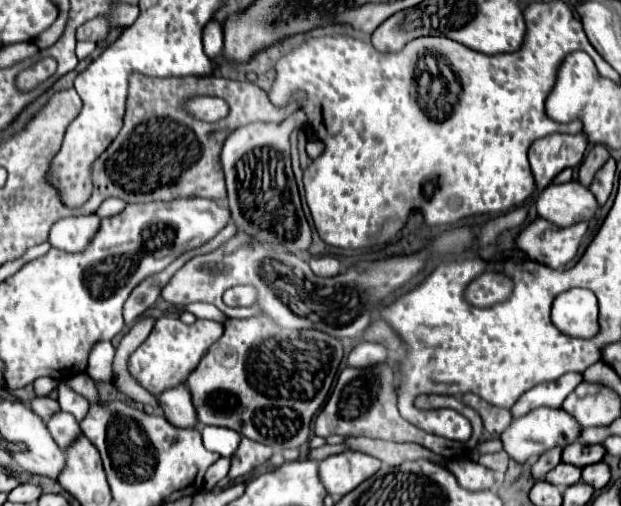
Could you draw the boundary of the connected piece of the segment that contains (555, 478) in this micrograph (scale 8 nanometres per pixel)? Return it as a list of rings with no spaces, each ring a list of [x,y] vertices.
[[[559,463],[555,469],[551,469],[545,477],[549,483],[557,485],[557,487],[569,487],[575,485],[577,481],[581,481],[581,469],[575,465],[567,465],[567,463]]]

